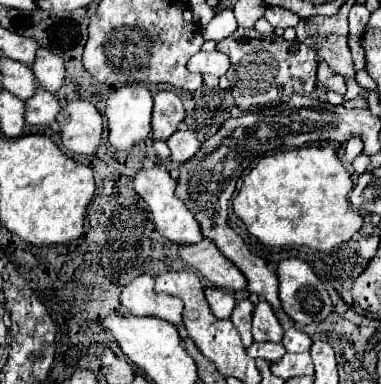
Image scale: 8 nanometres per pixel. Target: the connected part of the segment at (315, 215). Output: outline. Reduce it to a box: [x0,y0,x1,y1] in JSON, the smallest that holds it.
[233,147,363,251]

